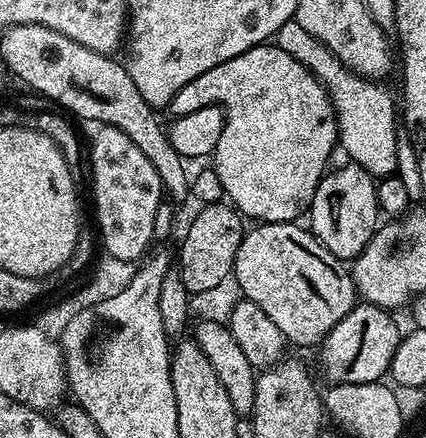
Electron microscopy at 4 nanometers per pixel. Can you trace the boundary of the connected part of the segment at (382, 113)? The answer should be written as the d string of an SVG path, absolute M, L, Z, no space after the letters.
M297 19L288 20L279 26L275 37L277 47L287 50L295 62L307 68L311 75L325 87L333 112L337 116L337 138L340 151L345 151L352 163L367 170L374 178L394 175L397 170L397 137L399 135L399 112L395 107L395 96L373 78L353 72L335 56L319 38L307 34Z

